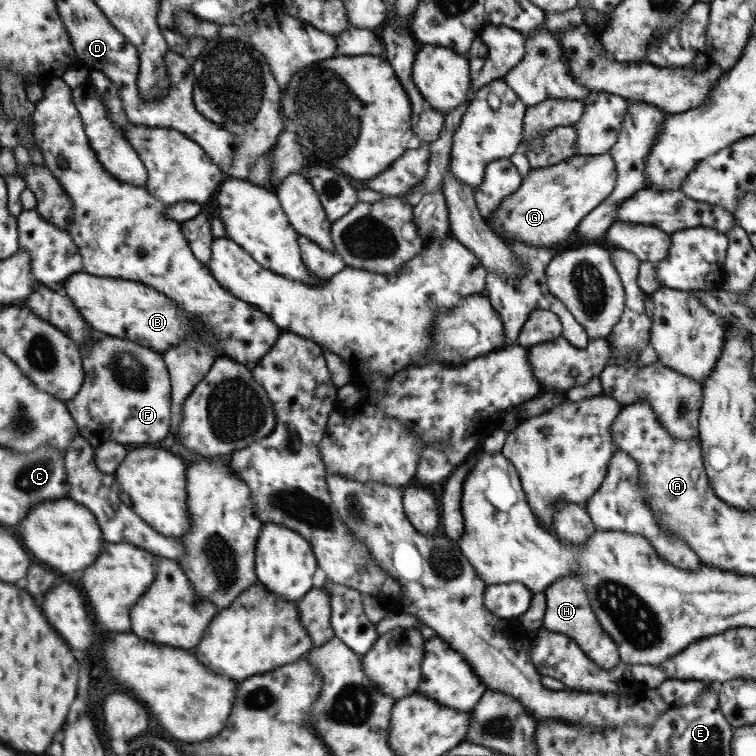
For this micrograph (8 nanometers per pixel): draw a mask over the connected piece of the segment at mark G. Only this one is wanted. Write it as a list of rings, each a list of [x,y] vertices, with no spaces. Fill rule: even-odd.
[[[573,155],[552,166],[531,169],[517,190],[501,200],[492,212],[490,224],[511,237],[511,241],[529,246],[554,246],[567,239],[580,220],[595,209],[613,191],[616,169],[611,155]]]

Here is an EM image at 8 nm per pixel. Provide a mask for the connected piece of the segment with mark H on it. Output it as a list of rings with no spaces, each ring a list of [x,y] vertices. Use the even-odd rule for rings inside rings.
[[[565,575],[557,579],[555,583],[549,584],[542,592],[544,594],[546,605],[542,618],[542,627],[553,632],[559,632],[568,636],[595,664],[599,670],[613,670],[621,665],[618,656],[617,646],[610,639],[610,636],[599,626],[598,618],[593,614],[589,606],[589,599],[583,583],[575,575]]]

